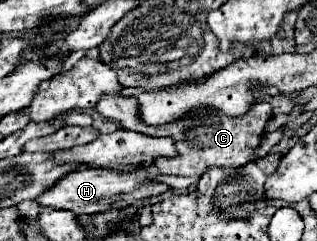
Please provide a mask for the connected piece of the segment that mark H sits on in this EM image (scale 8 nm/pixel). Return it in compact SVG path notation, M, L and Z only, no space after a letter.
M77 169L61 177L53 187L43 191L35 201L41 207L53 207L53 209L67 209L73 211L75 215L81 213L97 213L99 209L107 209L107 205L137 205L139 201L145 201L151 195L159 195L167 191L169 187L157 183L157 181L137 181L129 173L121 171L109 171L109 169Z

